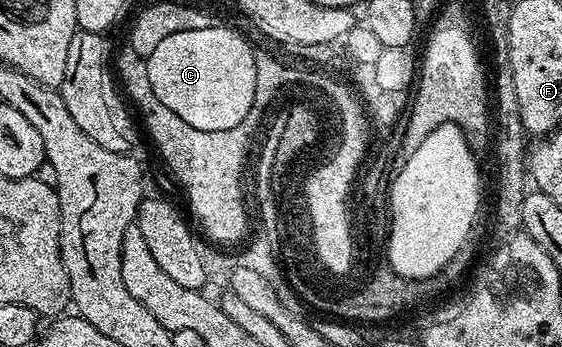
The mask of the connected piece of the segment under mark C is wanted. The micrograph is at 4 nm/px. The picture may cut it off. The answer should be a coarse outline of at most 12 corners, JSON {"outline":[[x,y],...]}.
{"outline":[[227,26],[147,58],[163,105],[204,131],[255,102],[256,52]]}

